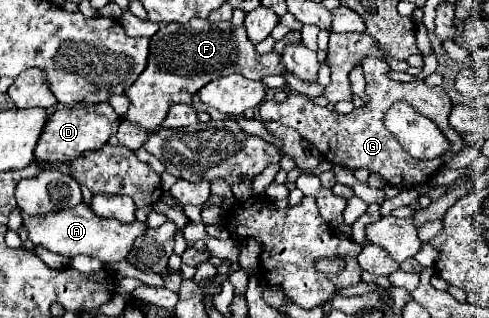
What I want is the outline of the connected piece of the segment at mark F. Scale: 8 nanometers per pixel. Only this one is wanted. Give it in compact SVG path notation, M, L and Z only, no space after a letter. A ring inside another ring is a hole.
M207 19L161 25L161 29L151 37L145 71L131 87L125 89L125 97L131 101L131 105L123 119L151 133L163 123L171 103L191 103L191 97L217 77L241 73L251 79L261 79L265 75L279 75L283 71L285 67L279 55L273 51L259 55L255 51L255 45L249 41L245 27L235 29L229 21L207 23Z

